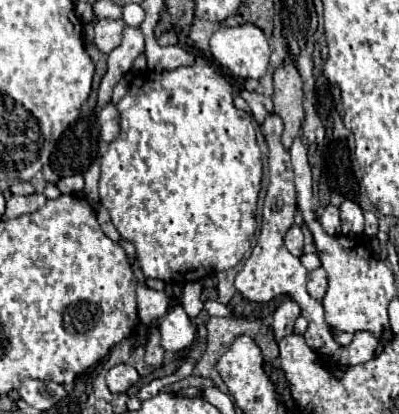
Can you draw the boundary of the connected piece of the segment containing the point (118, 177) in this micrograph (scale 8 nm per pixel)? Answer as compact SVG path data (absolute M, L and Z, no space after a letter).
M197 56L197 60L191 66L179 66L175 70L167 70L159 74L147 74L147 72L137 74L129 84L127 94L117 102L121 134L109 144L107 152L101 158L99 198L101 198L101 204L109 210L111 222L119 230L119 234L135 244L141 270L145 272L147 278L159 278L166 283L179 282L179 285L184 285L185 281L199 281L207 274L233 268L243 258L243 254L251 248L251 238L257 230L255 210L257 210L257 196L261 190L263 166L261 166L261 152L257 146L253 120L247 112L241 112L235 108L233 92L235 92L233 84L225 76L221 76L207 60Z

